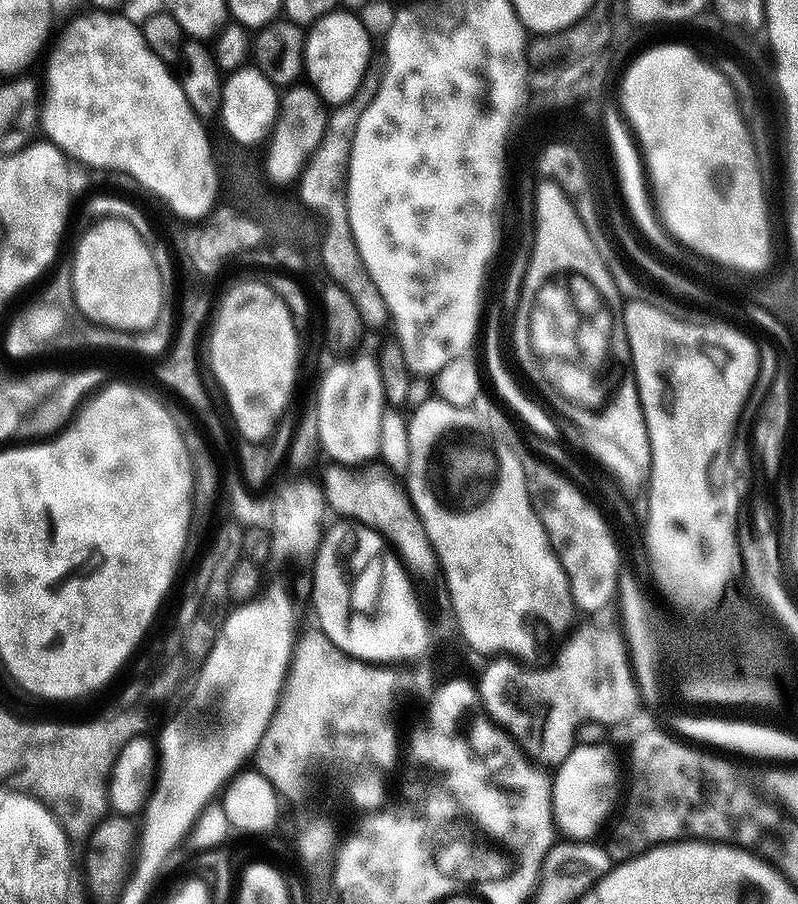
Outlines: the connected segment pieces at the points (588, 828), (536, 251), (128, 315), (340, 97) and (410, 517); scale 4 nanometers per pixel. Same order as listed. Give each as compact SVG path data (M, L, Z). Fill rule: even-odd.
M603 743L573 747L572 753L555 769L552 782L552 819L569 840L591 841L600 832L604 823L609 823L618 797L622 792L622 772L616 769L616 760Z
M535 185L535 240L528 272L525 274L522 303L526 310L534 310L534 308L528 307L538 298L538 292L542 288L532 282L540 282L544 278L544 274L548 274L552 270L564 270L564 268L580 270L594 282L594 286L598 290L608 290L610 298L618 298L613 273L608 272L607 266L604 265L602 252L594 250L592 244L589 243L590 236L581 219L576 220L576 216L568 211L567 201L560 192L556 191L556 188ZM534 276L538 276L538 280L534 280Z
M100 218L95 221L96 225L93 228L88 228L84 232L84 237L76 244L76 253L72 256L72 264L70 263L70 271L72 273L72 289L74 290L74 298L76 299L76 306L80 312L91 320L94 324L102 324L106 328L120 329L128 332L142 332L146 328L151 328L159 316L160 309L165 307L166 300L164 300L164 288L160 285L162 275L156 268L152 250L149 241L143 240L141 236L136 233L134 226L130 226L125 220L119 218Z
M333 10L310 25L304 38L303 75L325 105L345 104L354 90L358 90L368 63L374 59L372 44L373 37L368 35L359 15L352 10Z
M335 462L325 463L324 473L318 477L320 489L324 492L324 502L329 509L337 512L337 517L365 524L378 535L383 536L392 545L397 556L404 561L404 567L415 568L437 567L436 551L430 546L430 538L426 538L426 530L414 510L411 500L398 492L397 486L388 476L380 472L368 472L365 476L351 476Z

